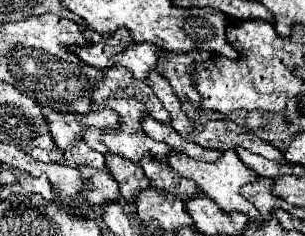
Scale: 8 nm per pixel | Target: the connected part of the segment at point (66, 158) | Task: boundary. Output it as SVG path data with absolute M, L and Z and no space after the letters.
M83 140L77 142L77 146L73 146L73 150L41 150L41 148L33 148L31 156L35 160L41 162L55 162L55 164L65 164L71 168L79 168L79 166L91 166L91 168L99 168L103 172L107 172L105 168L105 156L91 150Z

